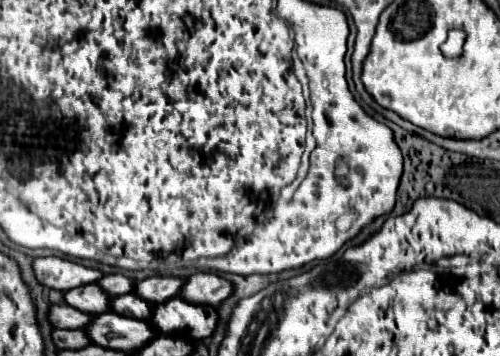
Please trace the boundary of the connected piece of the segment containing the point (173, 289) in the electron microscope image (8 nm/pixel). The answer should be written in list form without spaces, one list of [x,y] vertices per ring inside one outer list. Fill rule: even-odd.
[[[152,276],[138,282],[134,294],[152,304],[158,304],[166,302],[166,298],[178,296],[178,290],[182,290],[182,282],[184,282],[182,278],[172,278],[172,276]]]

